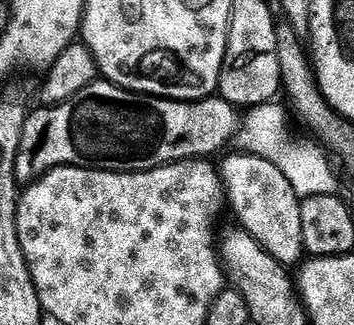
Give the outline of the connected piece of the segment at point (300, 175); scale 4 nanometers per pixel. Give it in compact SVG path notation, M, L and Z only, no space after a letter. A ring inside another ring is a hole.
M271 103L250 106L244 112L247 113L244 117L242 114L241 124L233 138L234 144L239 144L236 146L242 152L265 159L277 168L282 169L285 179L291 181L293 191L301 199L330 190L332 188L331 171L323 159L324 154L314 144L311 144L311 146L306 145L303 141L291 141L290 135L287 134L287 121L274 109L275 107Z

